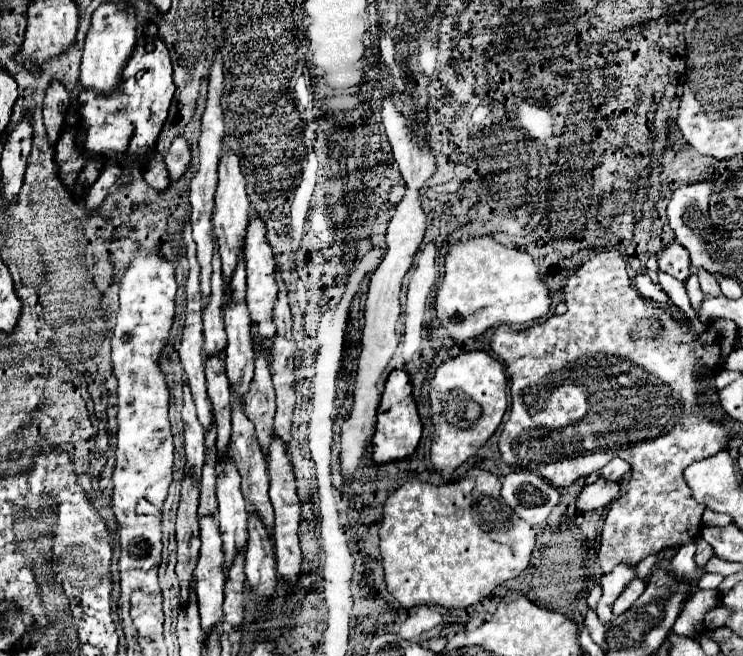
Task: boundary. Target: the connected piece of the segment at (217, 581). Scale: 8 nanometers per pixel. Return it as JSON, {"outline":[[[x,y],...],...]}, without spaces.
{"outline":[[[215,515],[199,517],[199,529],[201,551],[195,567],[195,593],[199,601],[201,625],[203,629],[209,629],[209,625],[221,625],[221,597],[225,585],[223,541]]]}

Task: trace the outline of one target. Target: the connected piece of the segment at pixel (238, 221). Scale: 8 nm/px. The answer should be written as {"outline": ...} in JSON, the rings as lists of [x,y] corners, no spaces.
{"outline":[[[223,149],[223,157],[219,159],[217,167],[219,185],[215,193],[215,209],[213,209],[213,229],[217,235],[217,245],[223,261],[223,277],[229,281],[229,273],[233,273],[233,265],[237,263],[237,253],[241,251],[243,237],[245,237],[245,221],[249,221],[249,199],[245,191],[245,177],[241,173],[241,159],[231,151]]]}

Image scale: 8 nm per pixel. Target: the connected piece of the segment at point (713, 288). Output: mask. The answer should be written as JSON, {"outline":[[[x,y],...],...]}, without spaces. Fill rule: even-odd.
{"outline":[[[697,269],[697,275],[699,275],[699,283],[701,283],[701,289],[709,295],[719,295],[721,289],[719,289],[719,283],[715,281],[713,273],[707,273],[705,269]]]}

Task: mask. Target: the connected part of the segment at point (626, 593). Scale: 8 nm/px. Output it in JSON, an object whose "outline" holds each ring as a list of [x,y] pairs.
{"outline":[[[633,579],[633,581],[621,591],[621,595],[615,599],[615,603],[613,603],[613,613],[615,613],[615,615],[625,613],[627,607],[631,607],[631,605],[635,603],[635,599],[643,593],[643,589],[645,589],[645,581]]]}

